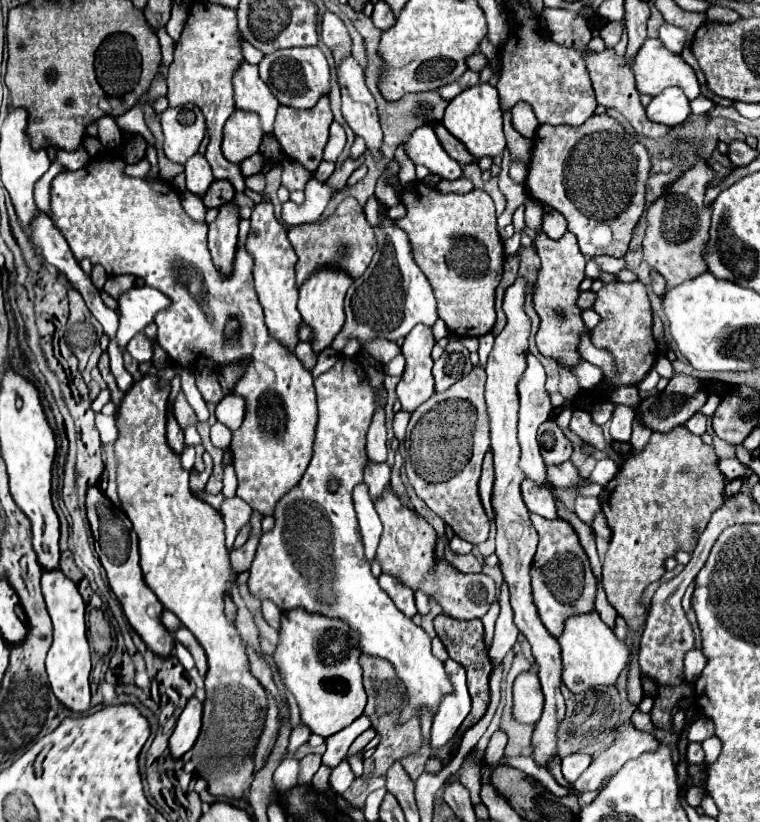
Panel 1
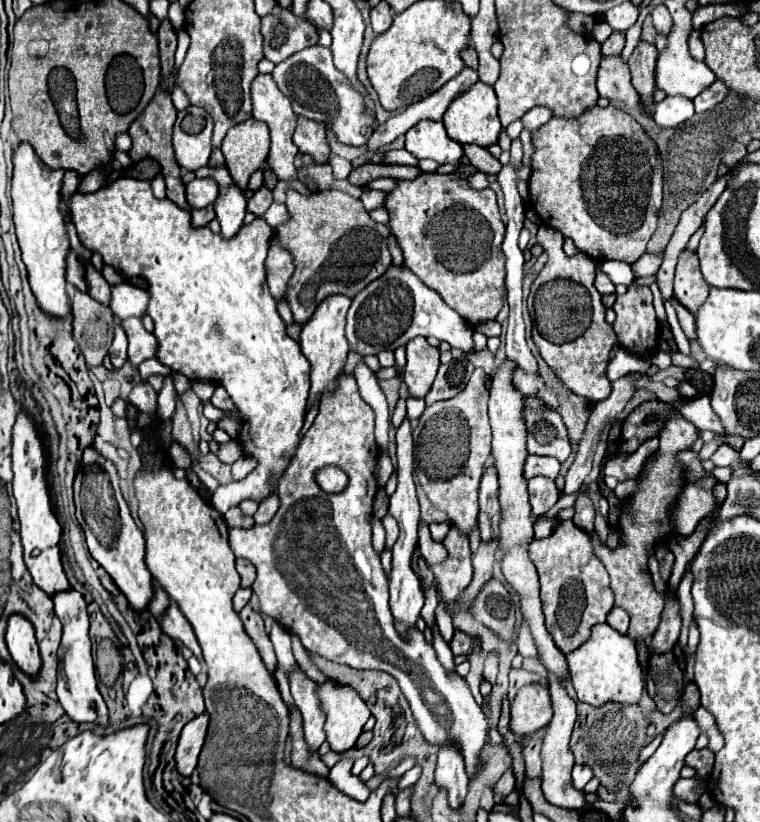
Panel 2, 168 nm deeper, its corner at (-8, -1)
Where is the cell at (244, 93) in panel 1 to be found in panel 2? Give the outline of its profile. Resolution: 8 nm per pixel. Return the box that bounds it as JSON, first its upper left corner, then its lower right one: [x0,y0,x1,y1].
[252,74,311,194]

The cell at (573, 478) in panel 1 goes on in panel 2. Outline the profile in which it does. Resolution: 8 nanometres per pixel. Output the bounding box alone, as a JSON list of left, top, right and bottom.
[524,456,562,480]

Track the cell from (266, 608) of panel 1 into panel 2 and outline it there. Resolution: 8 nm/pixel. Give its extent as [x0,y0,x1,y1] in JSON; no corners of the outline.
[292,634,326,682]

